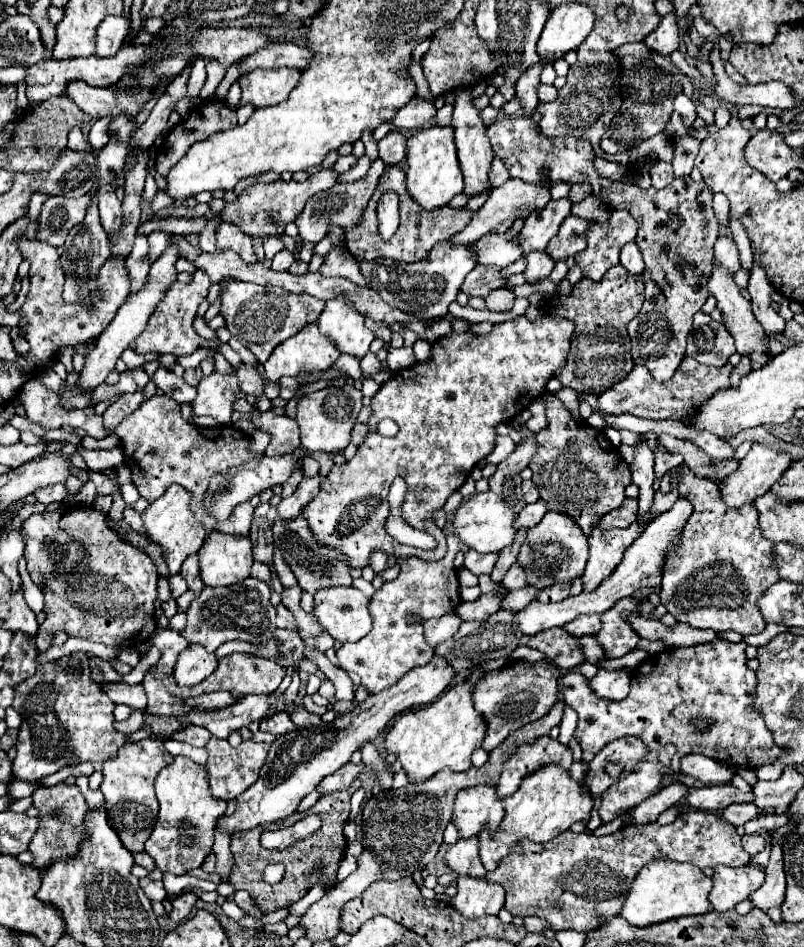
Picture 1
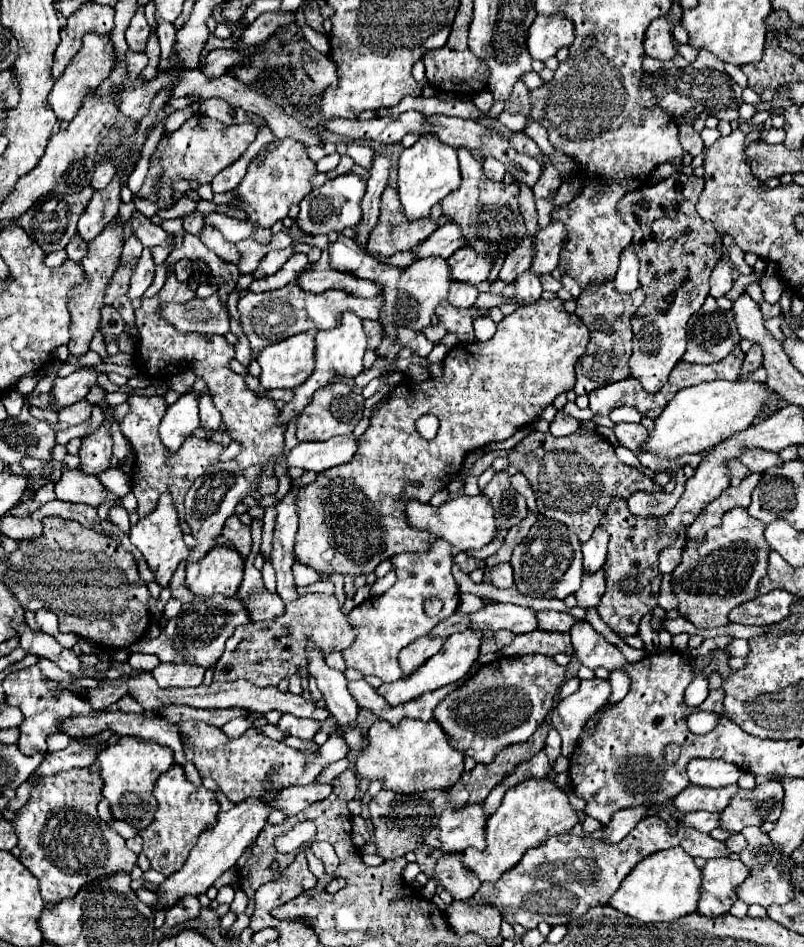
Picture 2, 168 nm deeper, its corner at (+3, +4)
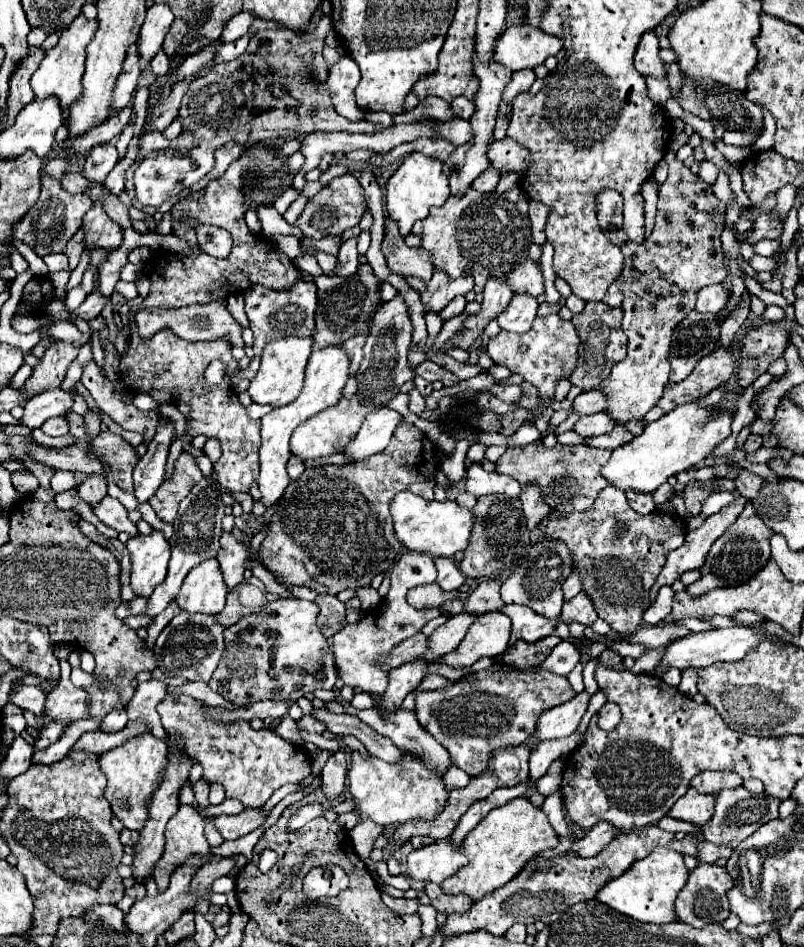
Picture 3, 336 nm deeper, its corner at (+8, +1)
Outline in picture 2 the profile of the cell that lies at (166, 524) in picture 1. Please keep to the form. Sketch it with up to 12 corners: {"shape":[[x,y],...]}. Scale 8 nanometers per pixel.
{"shape":[[169,494],[139,524],[131,544],[141,550],[159,586],[189,556]]}

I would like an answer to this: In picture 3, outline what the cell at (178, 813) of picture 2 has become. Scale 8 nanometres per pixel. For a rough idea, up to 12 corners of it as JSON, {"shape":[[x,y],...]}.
{"shape":[[180,805],[154,865],[158,891],[190,855],[208,857],[204,817]]}

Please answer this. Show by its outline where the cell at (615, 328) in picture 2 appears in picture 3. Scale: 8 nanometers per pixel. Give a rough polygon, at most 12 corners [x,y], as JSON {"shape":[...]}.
{"shape":[[588,301],[570,383],[596,389],[626,357],[622,307]]}

